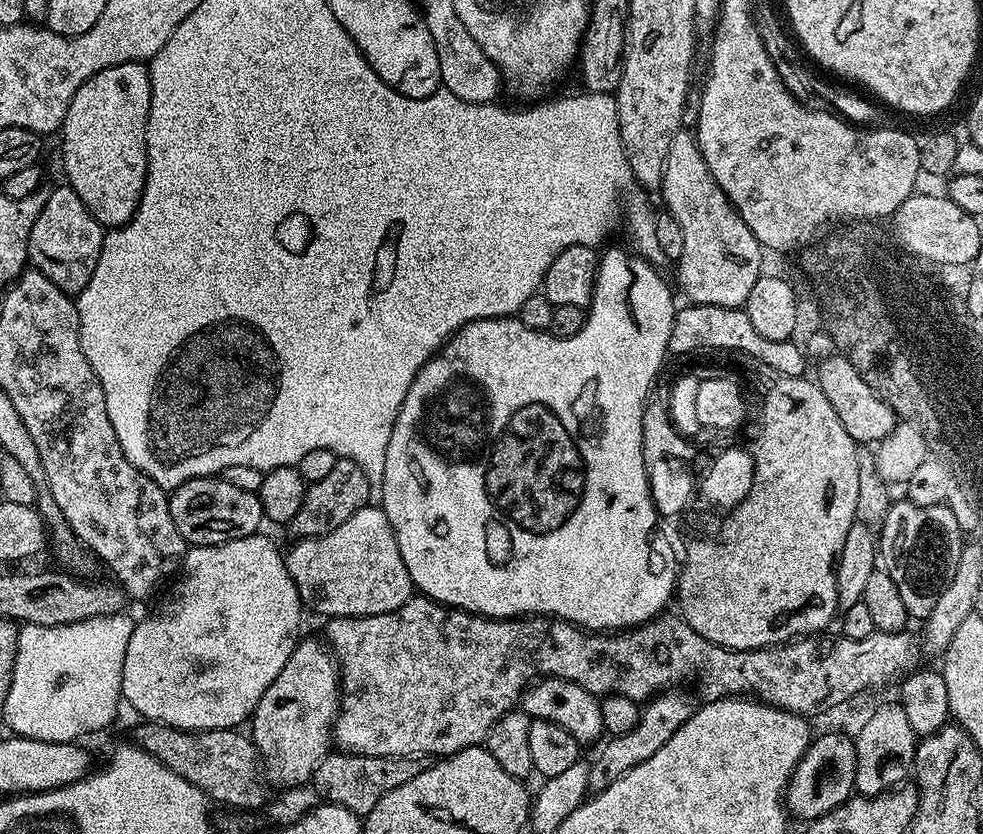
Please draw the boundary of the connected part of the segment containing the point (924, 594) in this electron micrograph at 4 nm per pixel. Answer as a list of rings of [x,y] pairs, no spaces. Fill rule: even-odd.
[[[901,498],[891,505],[884,523],[878,528],[878,556],[883,571],[888,572],[894,586],[898,586],[909,617],[926,618],[930,610],[934,610],[952,572],[962,563],[963,542],[958,521],[946,504],[918,506]]]

